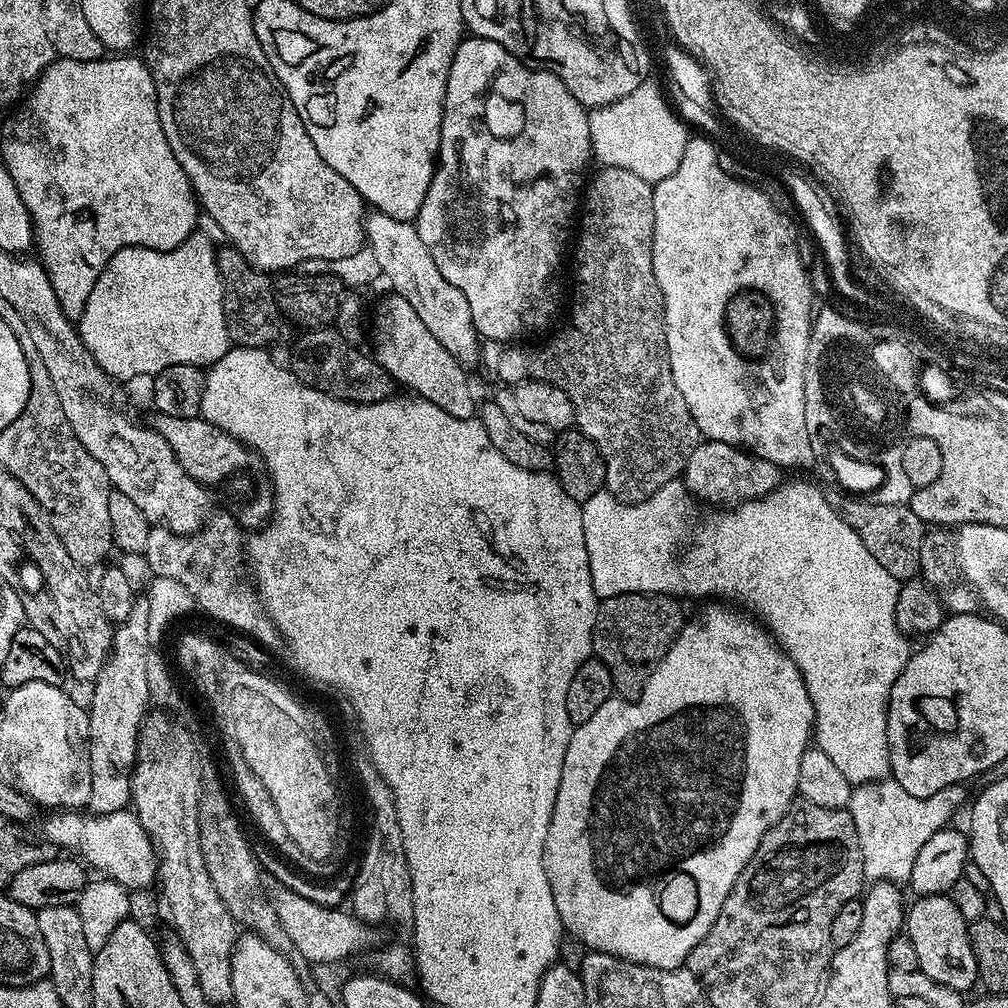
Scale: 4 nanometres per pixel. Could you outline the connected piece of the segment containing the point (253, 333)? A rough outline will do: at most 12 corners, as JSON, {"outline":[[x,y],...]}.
{"outline":[[216,248],[228,338],[272,346],[282,313],[269,273]]}

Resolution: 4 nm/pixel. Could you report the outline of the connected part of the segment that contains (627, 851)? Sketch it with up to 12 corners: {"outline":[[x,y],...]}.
{"outline":[[708,605],[573,727],[565,933],[662,970],[797,799],[814,706]]}

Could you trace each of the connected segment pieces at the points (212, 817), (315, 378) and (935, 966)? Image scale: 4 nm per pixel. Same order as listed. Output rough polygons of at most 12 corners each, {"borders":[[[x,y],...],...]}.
{"borders":[[[220,788],[200,801],[200,845],[237,925],[293,951],[262,868]],[[308,330],[290,371],[306,386],[355,404],[398,385],[335,330]],[[951,895],[916,896],[906,935],[920,972],[977,987],[970,921]]]}

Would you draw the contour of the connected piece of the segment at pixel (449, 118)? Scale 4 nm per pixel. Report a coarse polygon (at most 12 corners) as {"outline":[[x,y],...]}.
{"outline":[[461,39],[414,223],[485,341],[556,312],[593,159],[554,74]]}

